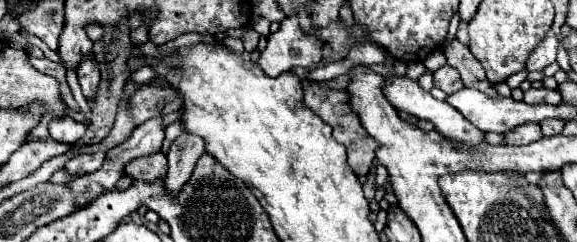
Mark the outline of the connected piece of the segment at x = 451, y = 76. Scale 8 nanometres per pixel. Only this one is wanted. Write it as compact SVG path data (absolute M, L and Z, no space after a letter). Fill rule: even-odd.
M445 64L437 72L433 72L433 82L437 88L441 88L447 94L453 94L463 88L463 80L461 80L459 72L449 64Z

